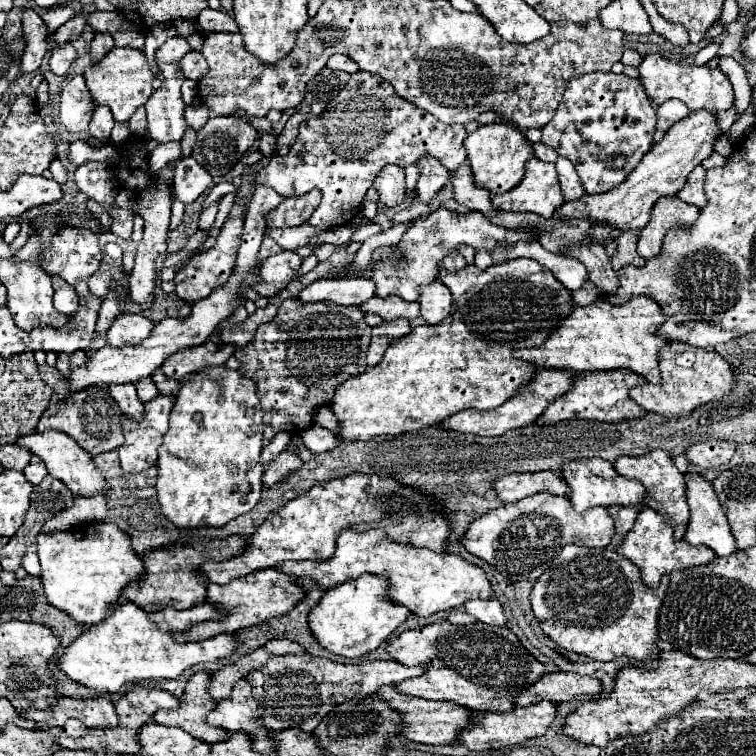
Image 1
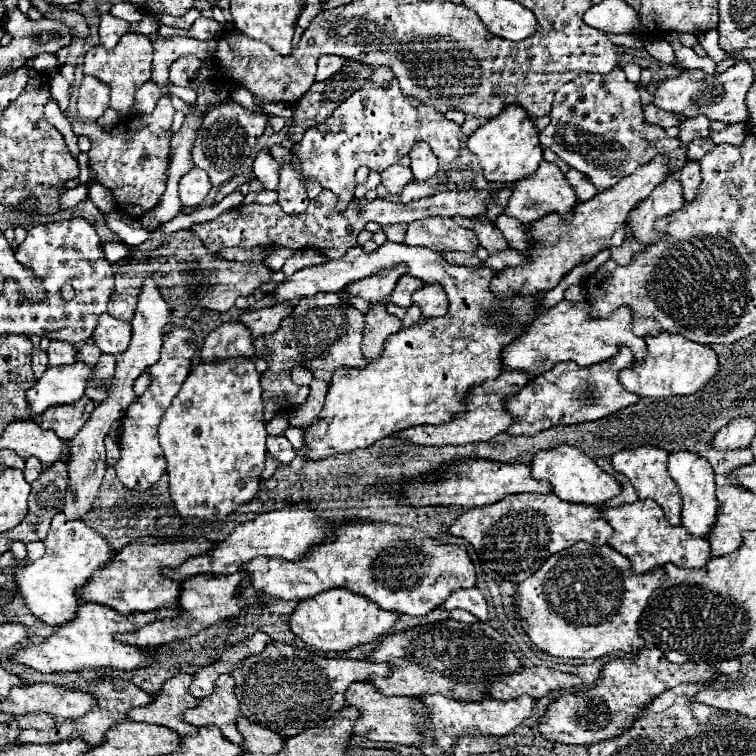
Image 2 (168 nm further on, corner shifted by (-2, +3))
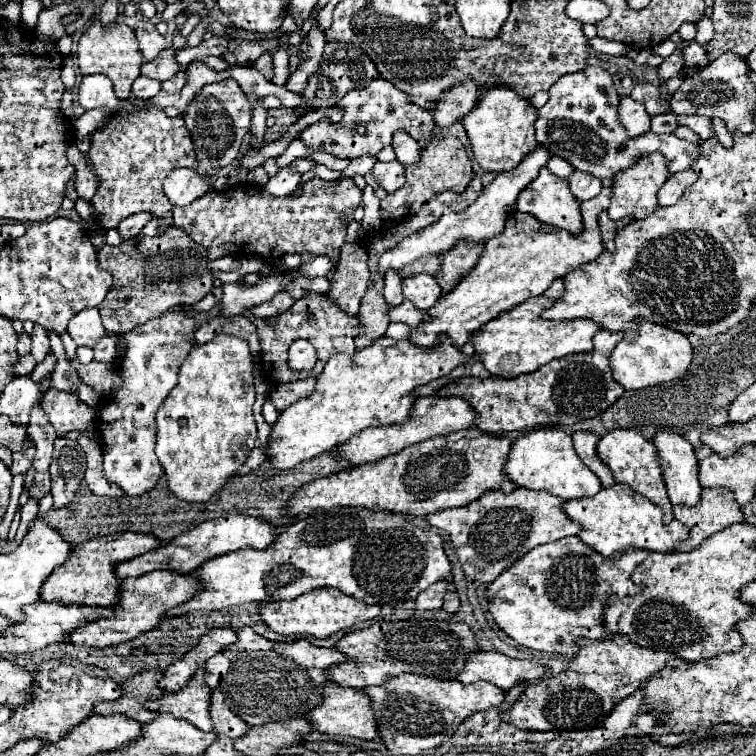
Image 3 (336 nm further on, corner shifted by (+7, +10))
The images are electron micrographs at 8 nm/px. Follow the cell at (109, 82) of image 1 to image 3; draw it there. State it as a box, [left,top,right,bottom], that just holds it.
[77,22,143,98]

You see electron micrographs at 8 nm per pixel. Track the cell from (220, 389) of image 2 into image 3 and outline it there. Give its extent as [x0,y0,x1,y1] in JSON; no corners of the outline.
[155,334,257,502]

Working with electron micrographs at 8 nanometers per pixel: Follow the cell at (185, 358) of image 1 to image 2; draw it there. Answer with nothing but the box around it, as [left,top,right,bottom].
[202,321,254,361]

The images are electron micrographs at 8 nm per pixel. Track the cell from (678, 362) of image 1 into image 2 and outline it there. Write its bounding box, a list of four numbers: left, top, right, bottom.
[620,333,718,397]

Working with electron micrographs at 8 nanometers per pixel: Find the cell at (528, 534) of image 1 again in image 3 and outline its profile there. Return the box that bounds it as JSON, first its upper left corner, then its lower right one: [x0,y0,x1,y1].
[427,488,583,584]

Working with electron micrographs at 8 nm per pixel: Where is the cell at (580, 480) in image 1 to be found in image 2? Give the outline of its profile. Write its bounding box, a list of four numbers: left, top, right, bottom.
[530,445,620,505]

